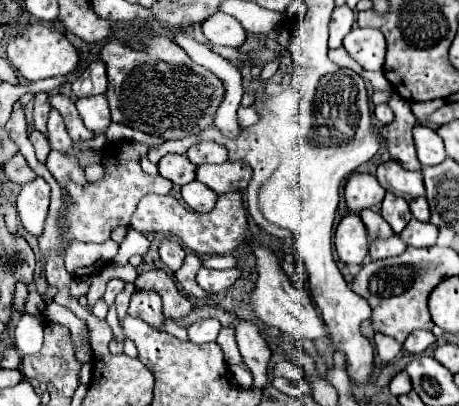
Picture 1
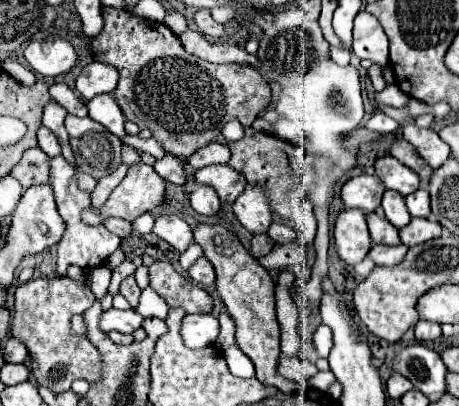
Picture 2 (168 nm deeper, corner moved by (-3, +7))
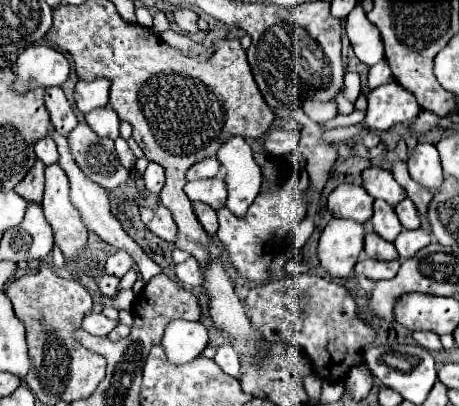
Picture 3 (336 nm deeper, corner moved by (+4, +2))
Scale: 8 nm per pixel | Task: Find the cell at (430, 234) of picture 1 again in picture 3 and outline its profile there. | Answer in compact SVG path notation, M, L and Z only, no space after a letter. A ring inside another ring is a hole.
M424 228L402 230L400 236L394 240L394 246L396 246L400 258L404 258L404 260L414 256L418 250L422 250L428 244L430 244L430 232Z

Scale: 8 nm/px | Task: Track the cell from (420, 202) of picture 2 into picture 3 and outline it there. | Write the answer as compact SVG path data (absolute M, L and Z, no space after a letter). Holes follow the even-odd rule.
M404 198L398 206L396 206L396 214L402 222L404 228L418 228L420 226L420 218L418 218L418 210L414 206L414 202L410 198Z

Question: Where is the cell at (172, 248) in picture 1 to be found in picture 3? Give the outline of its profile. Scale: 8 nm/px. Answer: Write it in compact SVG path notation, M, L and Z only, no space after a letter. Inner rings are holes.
M158 202L158 206L154 208L154 218L148 222L148 228L160 236L162 240L168 240L168 242L176 242L176 224L172 220L172 214L166 206L162 206Z

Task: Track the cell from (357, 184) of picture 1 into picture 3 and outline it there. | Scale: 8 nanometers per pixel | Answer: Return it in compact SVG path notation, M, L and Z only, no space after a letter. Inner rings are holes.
M340 184L328 196L328 210L336 218L350 218L360 224L372 218L372 204L374 198L362 186L354 184Z

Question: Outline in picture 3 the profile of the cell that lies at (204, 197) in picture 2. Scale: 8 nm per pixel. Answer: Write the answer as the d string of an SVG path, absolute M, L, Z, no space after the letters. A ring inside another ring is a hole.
M196 202L196 204L194 204L194 214L198 216L200 224L204 226L204 230L206 230L210 236L214 236L214 234L218 232L216 212L214 212L214 210L212 210L208 204L200 204L200 202Z

